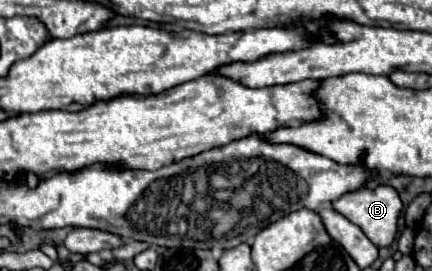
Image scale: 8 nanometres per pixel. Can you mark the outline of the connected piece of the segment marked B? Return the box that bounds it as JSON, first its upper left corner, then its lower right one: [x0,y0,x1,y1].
[332,186,402,248]

